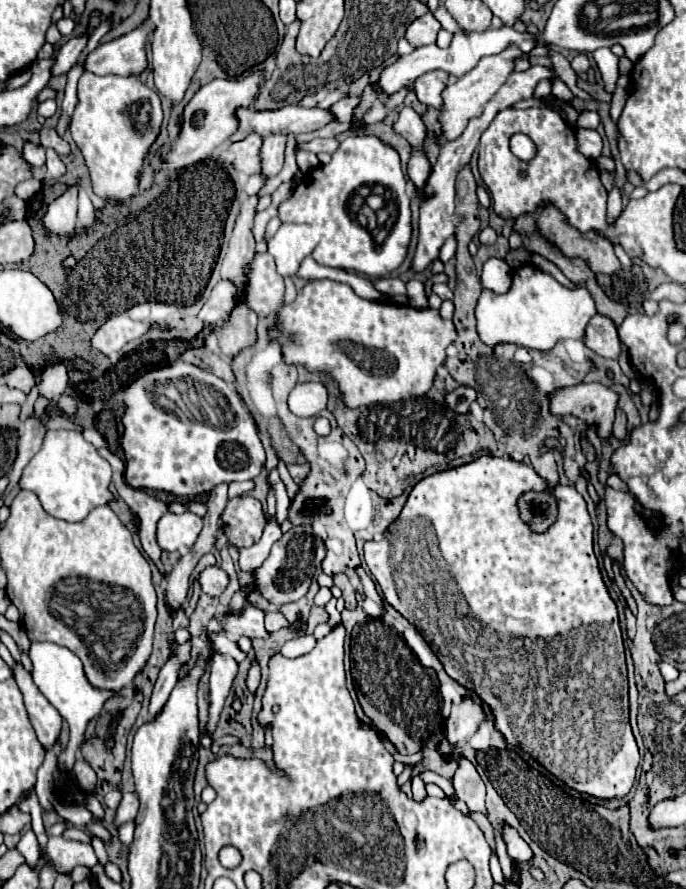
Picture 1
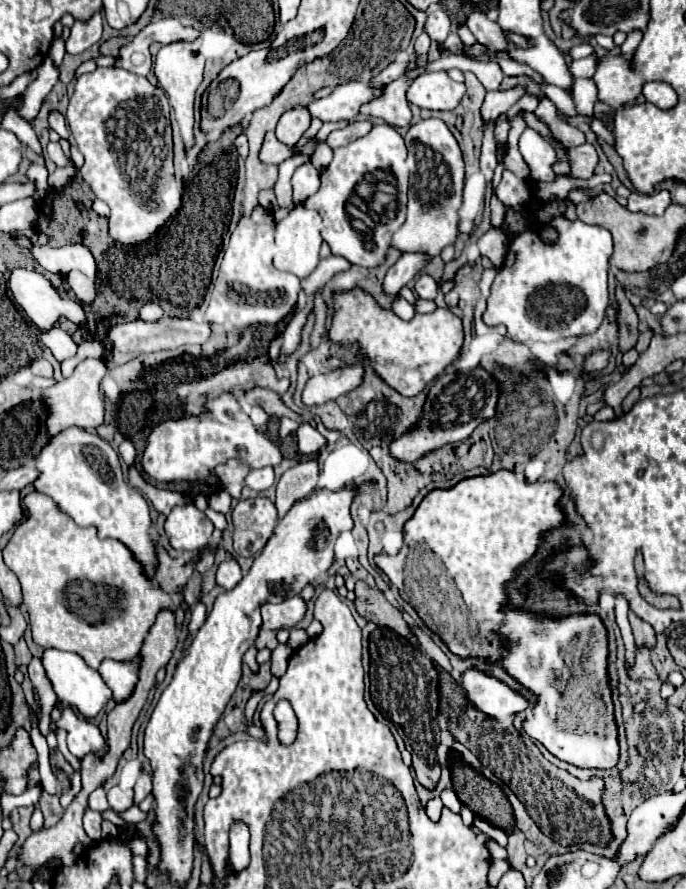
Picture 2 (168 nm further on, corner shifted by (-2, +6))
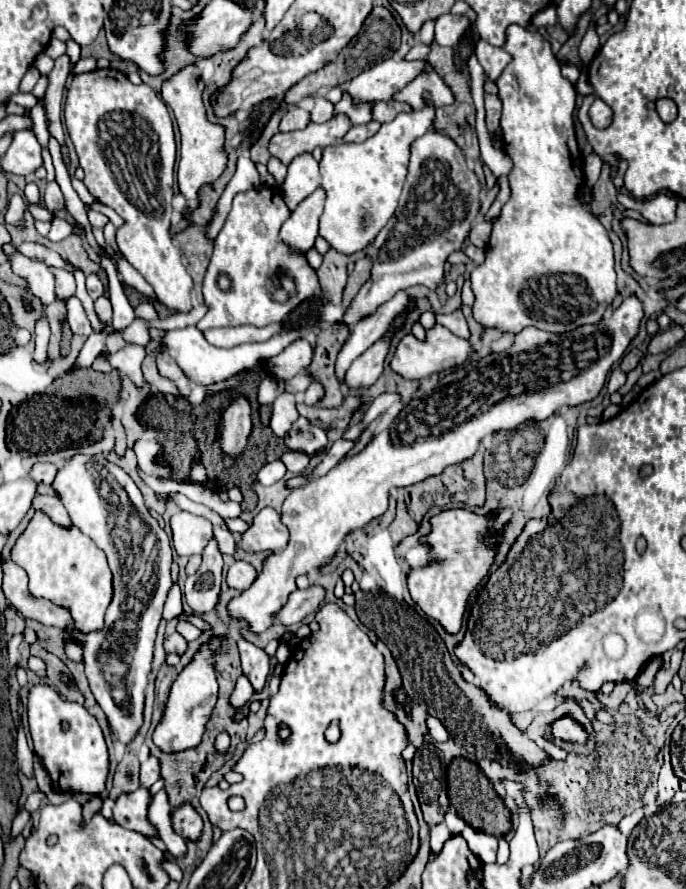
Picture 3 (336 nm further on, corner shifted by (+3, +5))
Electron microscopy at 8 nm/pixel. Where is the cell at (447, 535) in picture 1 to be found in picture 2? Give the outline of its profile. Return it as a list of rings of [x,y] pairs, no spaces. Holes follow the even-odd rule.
[[[511,470],[463,478],[451,488],[435,488],[405,522],[405,536],[411,536],[411,542],[395,556],[377,554],[375,564],[389,582],[397,586],[401,598],[415,608],[425,626],[439,634],[455,656],[475,656],[489,664],[499,664],[513,680],[537,696],[531,718],[523,722],[523,730],[529,738],[541,742],[553,756],[577,768],[607,770],[617,768],[621,754],[607,672],[609,638],[603,620],[597,614],[555,618],[545,612],[519,610],[507,604],[507,584],[515,580],[521,568],[537,554],[543,536],[567,524],[561,496],[563,488],[555,480],[531,484]]]

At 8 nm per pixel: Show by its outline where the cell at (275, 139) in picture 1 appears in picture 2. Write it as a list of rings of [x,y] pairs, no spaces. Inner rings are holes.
[[[305,108],[287,110],[275,128],[275,136],[279,142],[285,142],[285,146],[293,146],[301,138],[301,134],[309,128],[309,122],[311,116]]]

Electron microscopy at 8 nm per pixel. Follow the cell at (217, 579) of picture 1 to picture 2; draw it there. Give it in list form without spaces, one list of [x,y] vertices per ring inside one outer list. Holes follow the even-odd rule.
[[[229,558],[229,560],[221,562],[221,564],[219,564],[219,568],[217,568],[215,578],[217,578],[217,584],[219,584],[219,586],[223,586],[225,590],[231,590],[233,586],[237,586],[237,584],[239,584],[239,580],[243,578],[241,568],[239,568],[237,560],[235,560],[235,558]]]

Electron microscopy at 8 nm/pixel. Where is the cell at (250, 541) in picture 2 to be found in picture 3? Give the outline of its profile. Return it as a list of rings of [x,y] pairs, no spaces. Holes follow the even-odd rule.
[[[262,509],[252,527],[242,535],[240,547],[246,551],[280,551],[288,545],[288,529],[274,509]]]

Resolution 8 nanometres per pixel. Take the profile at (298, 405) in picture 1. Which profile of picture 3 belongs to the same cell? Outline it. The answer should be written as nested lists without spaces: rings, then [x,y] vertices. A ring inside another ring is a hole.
[[[408,297],[408,303],[404,307],[404,311],[400,311],[396,315],[396,319],[390,323],[388,331],[372,345],[368,347],[368,351],[364,351],[348,369],[346,373],[346,385],[350,389],[358,389],[358,387],[370,387],[372,383],[376,383],[376,379],[382,375],[384,371],[384,359],[390,351],[390,343],[396,331],[400,331],[408,319],[408,313],[416,307],[414,297]]]

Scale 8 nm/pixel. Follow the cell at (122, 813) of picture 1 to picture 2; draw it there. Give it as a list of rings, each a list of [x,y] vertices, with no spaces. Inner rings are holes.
[[[141,774],[139,776],[139,780],[137,780],[137,784],[135,784],[135,796],[133,796],[133,802],[135,804],[141,804],[147,796],[149,796],[149,792],[151,792],[151,776],[149,774]]]

